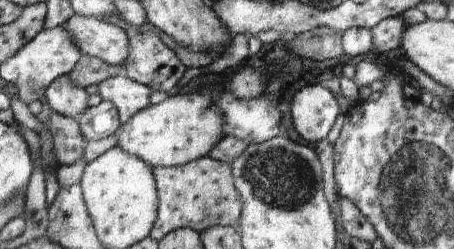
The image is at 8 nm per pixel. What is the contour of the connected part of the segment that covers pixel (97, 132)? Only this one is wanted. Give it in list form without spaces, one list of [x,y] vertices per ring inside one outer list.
[[[102,100],[98,105],[88,107],[84,115],[76,117],[76,120],[85,141],[101,140],[111,136],[122,124],[116,107],[108,100]]]

